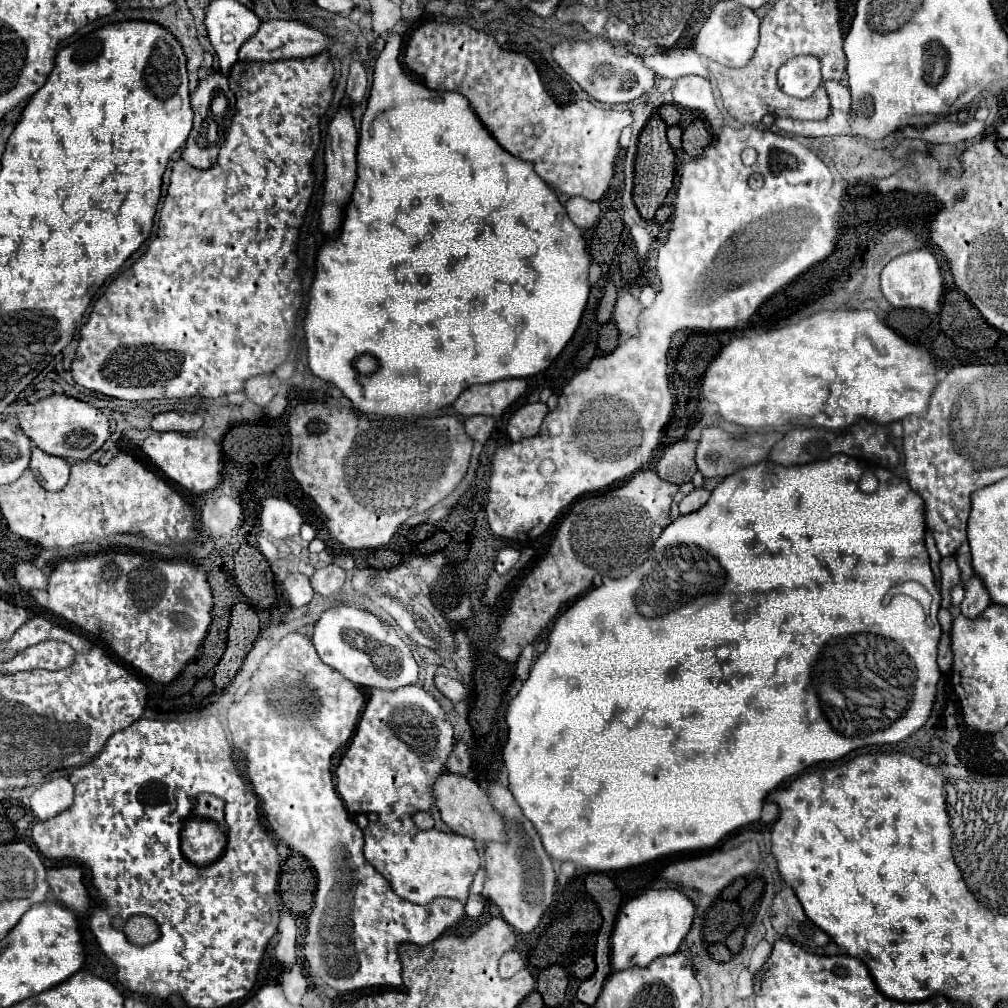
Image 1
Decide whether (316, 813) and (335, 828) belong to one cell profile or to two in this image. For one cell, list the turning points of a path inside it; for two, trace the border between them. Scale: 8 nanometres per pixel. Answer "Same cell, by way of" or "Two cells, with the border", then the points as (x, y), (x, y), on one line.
Same cell, by way of (325, 827)

